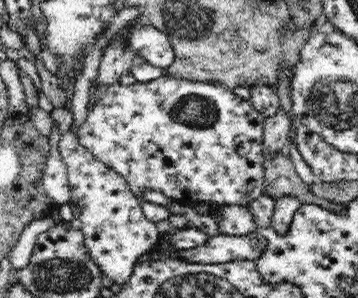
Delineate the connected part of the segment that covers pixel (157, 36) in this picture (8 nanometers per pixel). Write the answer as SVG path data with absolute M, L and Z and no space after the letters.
M153 25L142 26L129 31L129 46L148 60L148 63L162 68L164 71L174 63L175 51L166 33L158 31Z

